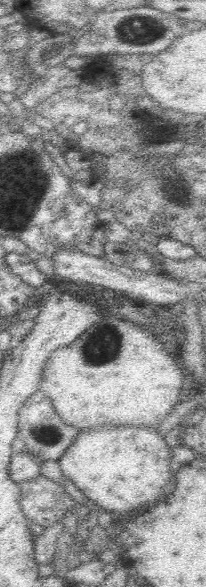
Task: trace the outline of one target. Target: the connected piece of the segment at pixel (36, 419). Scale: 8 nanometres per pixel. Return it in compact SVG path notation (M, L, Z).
M40 392L28 397L18 413L18 444L24 450L35 454L38 460L58 461L75 441L79 431L80 429L63 423L54 410L52 401Z

